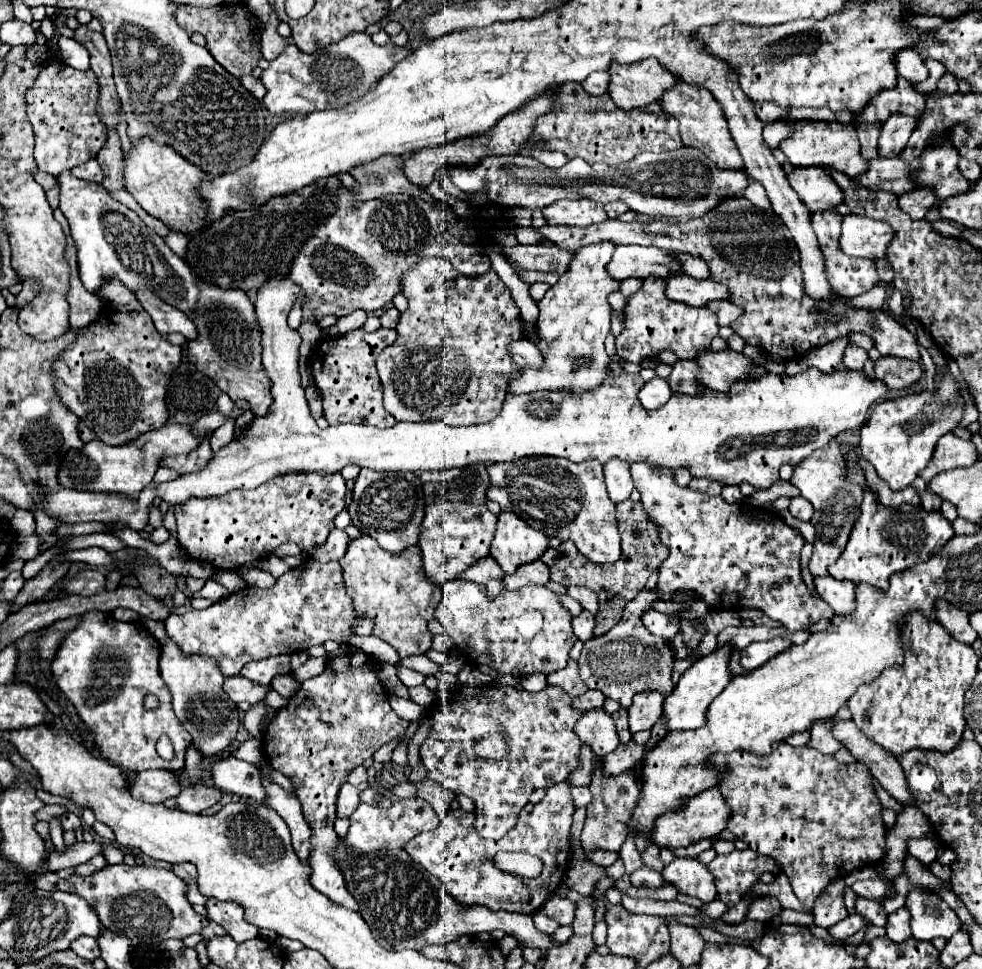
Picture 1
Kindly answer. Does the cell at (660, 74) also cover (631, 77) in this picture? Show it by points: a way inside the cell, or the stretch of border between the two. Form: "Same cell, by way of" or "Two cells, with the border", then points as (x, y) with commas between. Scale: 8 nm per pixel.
Same cell, by way of (646, 78)

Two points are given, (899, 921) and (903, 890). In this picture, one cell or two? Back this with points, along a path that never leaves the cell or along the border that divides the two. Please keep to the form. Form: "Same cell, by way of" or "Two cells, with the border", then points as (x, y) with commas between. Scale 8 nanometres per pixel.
Two cells, with the border (887, 915), (895, 913), (895, 911), (898, 911), (900, 908), (903, 908), (905, 906)

